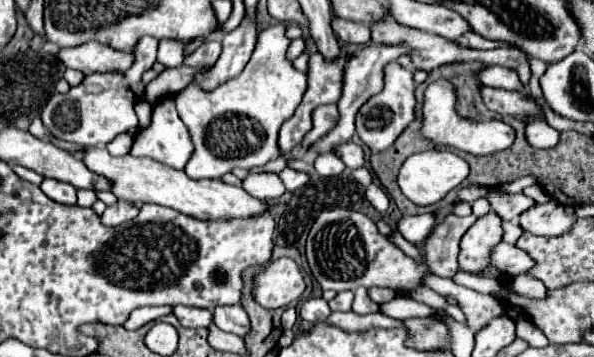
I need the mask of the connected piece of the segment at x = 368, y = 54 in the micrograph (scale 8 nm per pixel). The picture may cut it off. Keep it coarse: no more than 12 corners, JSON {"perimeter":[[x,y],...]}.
{"perimeter":[[369,44],[347,54],[341,118],[313,144],[329,152],[353,138],[359,108],[383,90],[385,66],[407,46]]}

